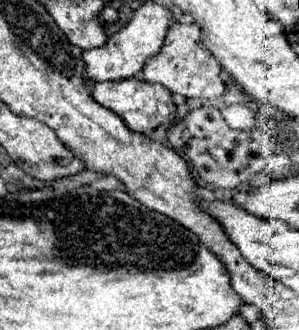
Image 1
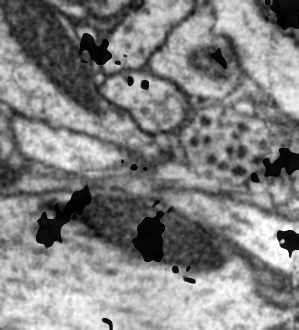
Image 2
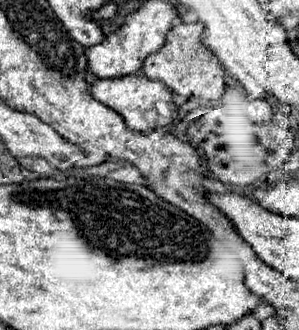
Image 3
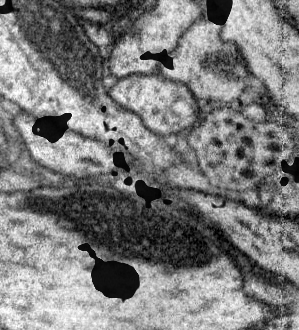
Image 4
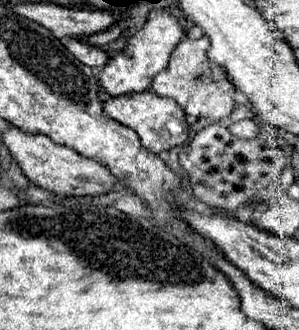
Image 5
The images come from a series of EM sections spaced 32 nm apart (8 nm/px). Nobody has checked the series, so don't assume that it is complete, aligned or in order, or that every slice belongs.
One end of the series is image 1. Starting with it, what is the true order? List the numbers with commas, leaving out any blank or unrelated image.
1, 3, 5, 4, 2

